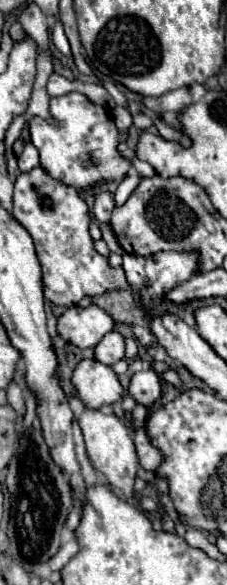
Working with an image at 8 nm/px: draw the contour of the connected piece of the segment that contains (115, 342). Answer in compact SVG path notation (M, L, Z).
M117 331L107 333L97 345L95 345L95 359L105 365L113 365L115 361L125 357L125 341L123 335Z

